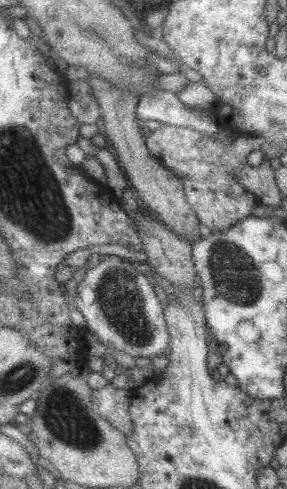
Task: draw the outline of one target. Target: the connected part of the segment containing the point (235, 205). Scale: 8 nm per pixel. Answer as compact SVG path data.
M161 123L158 129L145 138L148 151L168 167L182 182L187 201L199 218L203 229L225 231L260 204L256 196L248 192L235 178L239 166L246 162L252 151L263 151L267 143L260 135L241 134L229 148L224 148L212 135L190 127L172 126Z

